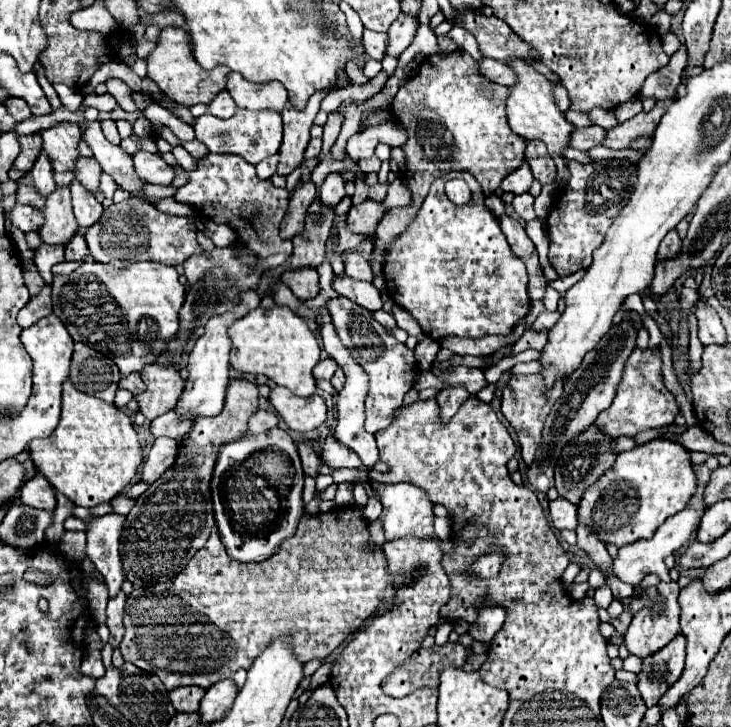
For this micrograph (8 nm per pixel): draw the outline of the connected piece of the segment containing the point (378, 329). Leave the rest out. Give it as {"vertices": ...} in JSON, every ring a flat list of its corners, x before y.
{"vertices":[[339,295,337,299,329,299,327,307,341,343,353,353,355,361,359,361,365,373,369,375,369,395,365,401,365,413,367,413,365,429,369,433,377,433,391,425,393,411,401,407,405,393,415,383,415,377,417,377,415,355,411,349,407,349,403,343,391,337,387,329,379,325,367,309,353,305,353,301]]}

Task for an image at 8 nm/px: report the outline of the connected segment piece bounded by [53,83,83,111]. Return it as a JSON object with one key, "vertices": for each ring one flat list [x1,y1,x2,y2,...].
{"vertices":[[61,83,59,85,53,85,53,87,59,93,59,99,61,99,63,107,67,107,69,111,77,111,81,107,81,101,83,101,83,95,81,93,77,93,77,91,69,89,67,85,61,85]]}

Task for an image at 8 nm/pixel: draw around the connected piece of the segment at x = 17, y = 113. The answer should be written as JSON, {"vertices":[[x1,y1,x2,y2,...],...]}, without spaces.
{"vertices":[[17,97,7,99,7,101,5,101,5,107,7,107,7,111,15,117,17,123,31,117,31,111,29,111,29,107,25,105,25,101,21,101,21,99,17,99]]}

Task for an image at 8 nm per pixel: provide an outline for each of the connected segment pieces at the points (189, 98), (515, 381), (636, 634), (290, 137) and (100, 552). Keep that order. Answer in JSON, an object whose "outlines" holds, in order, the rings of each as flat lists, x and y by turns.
{"outlines":[[[165,27,161,31,159,39,161,39,159,45,147,57,149,79,153,79,159,85,159,89,179,105,185,105,185,107,191,107,197,103,209,105,209,101,213,101,213,95,217,95,217,93,221,93,221,89,225,89,225,81,227,81,231,69,225,69,225,67,217,67,211,71,201,69,201,65,197,65,197,61,193,61,193,53,189,53,189,33,185,33,185,29]],[[511,375,511,379,507,381,507,385,503,389,501,413,505,415,509,425,515,429,519,445,521,445,521,455,527,465,531,465,535,459,535,451,541,443,541,431,543,431,545,417,549,415,553,403,561,397,561,393,563,393,561,383,557,383,553,389,547,389,541,375]],[[661,581,657,589,659,597,665,599,665,609,659,615,653,615,651,609,643,607,639,613,635,613,625,633,627,651,641,659,663,649,679,633,679,585,675,581]],[[321,91,321,93,315,93,309,103,307,103,307,109,305,111,297,111,293,109,291,103,285,105,285,111,283,111,283,143,281,143,281,149,279,149,279,165,277,165,277,173,287,177,293,169,297,169,301,163,303,163,303,153,307,149,307,143,309,143,309,129,313,125,313,119,319,111,319,103,321,99,327,95,329,91]],[[76,506,73,515,89,521,89,543,87,557,93,561,95,569,105,575,109,583,109,597,117,597,123,585,123,569,119,559,119,541,125,523,125,515,109,513,103,517,91,517,89,509]]]}

